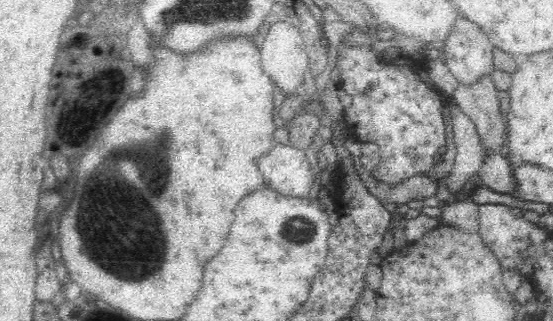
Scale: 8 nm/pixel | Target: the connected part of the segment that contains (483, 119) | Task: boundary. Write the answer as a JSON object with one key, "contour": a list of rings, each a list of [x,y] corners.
{"contour":[[[489,74],[479,78],[474,84],[458,82],[453,93],[457,106],[475,124],[487,157],[503,152],[506,141],[506,122],[501,116],[497,98],[499,89]]]}

